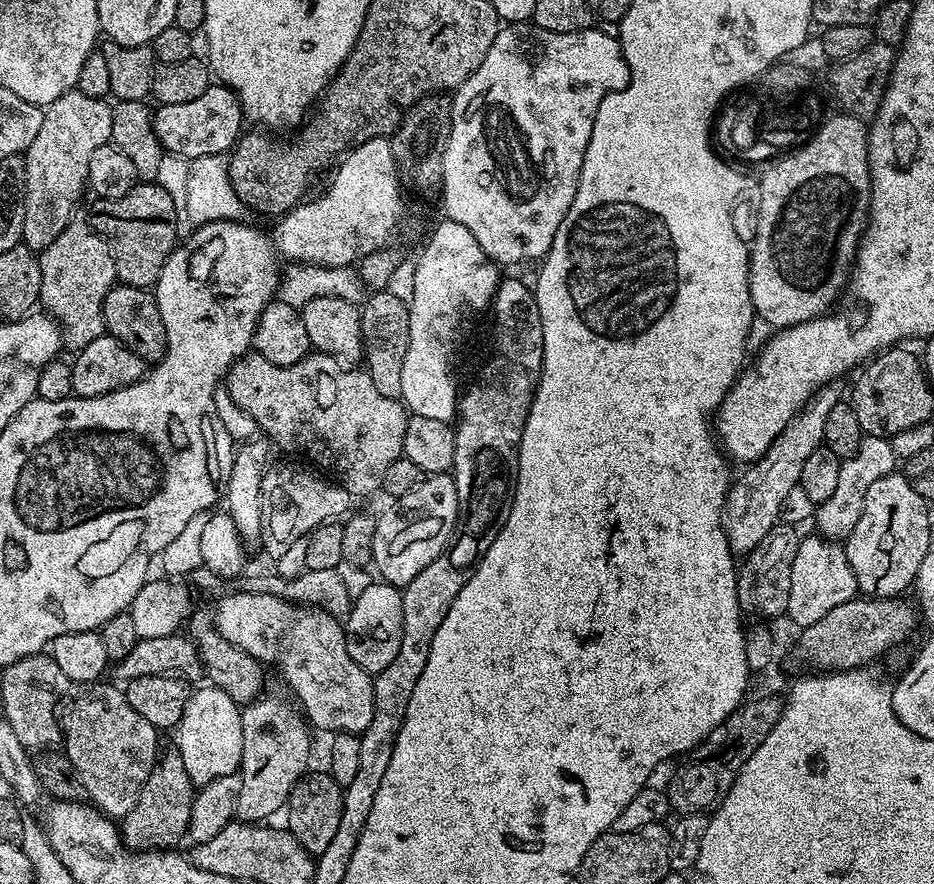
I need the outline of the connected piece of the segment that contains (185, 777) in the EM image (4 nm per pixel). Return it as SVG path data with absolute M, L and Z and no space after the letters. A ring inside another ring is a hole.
M169 746L161 751L154 762L154 770L150 770L150 778L146 778L146 786L142 786L142 794L138 794L138 802L134 802L134 810L130 810L122 818L122 835L124 843L132 850L172 850L176 843L187 837L192 813L194 785L190 774L186 774L186 762L182 762L180 749Z

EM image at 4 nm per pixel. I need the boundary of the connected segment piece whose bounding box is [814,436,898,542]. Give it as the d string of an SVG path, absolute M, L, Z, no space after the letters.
M865 436L856 448L856 453L843 461L834 494L815 509L815 531L819 535L837 542L847 538L854 530L854 526L858 526L858 518L862 518L866 490L870 490L870 486L874 486L874 482L878 482L878 478L890 475L897 471L897 468L898 461L892 449L891 439L882 436Z

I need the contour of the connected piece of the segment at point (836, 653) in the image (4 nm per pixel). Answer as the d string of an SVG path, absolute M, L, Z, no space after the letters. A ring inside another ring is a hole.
M853 598L842 606L834 606L826 618L818 618L810 626L799 629L800 637L796 640L796 656L804 664L809 664L809 669L825 672L846 672L850 668L861 668L871 665L871 660L879 658L883 652L891 650L895 644L906 639L918 624L918 612L911 603L904 601L904 598L893 598L890 600L873 600L871 598Z

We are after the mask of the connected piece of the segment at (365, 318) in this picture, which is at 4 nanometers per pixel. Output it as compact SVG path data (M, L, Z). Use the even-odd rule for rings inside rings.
M373 291L360 308L360 321L364 331L364 354L362 364L374 378L374 386L386 398L400 400L402 394L402 362L406 360L410 344L409 305L402 298L385 291Z

